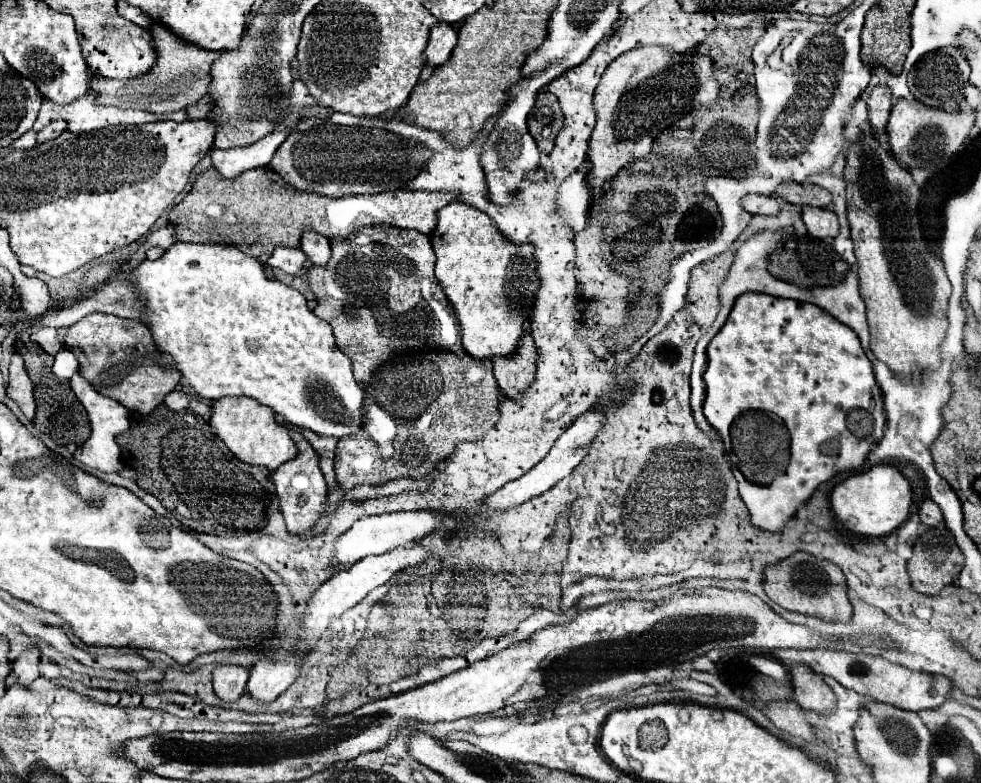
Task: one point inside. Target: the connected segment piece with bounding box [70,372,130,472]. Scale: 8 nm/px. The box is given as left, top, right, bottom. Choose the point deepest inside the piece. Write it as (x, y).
(108, 418)

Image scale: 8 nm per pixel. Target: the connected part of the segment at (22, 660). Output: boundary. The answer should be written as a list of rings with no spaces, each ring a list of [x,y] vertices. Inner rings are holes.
[[[36,646],[28,648],[26,652],[22,652],[14,662],[12,662],[12,672],[18,676],[18,684],[20,686],[30,686],[38,676],[38,664],[40,664],[40,650]]]

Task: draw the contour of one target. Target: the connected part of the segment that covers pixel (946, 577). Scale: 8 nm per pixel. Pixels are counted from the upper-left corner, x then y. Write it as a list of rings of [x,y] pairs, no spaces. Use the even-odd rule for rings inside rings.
[[[940,524],[938,528],[924,528],[920,532],[920,538],[914,544],[914,554],[908,562],[908,576],[910,576],[910,584],[916,592],[920,594],[928,594],[934,596],[938,594],[944,586],[950,586],[956,582],[960,570],[962,570],[962,552],[958,550],[954,536],[944,528],[944,524]]]

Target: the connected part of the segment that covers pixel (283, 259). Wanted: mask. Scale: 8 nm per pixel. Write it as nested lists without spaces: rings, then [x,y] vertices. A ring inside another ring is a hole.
[[[278,248],[274,254],[266,260],[266,266],[280,268],[282,272],[290,272],[290,276],[298,276],[304,268],[306,254],[302,254],[300,248]]]

